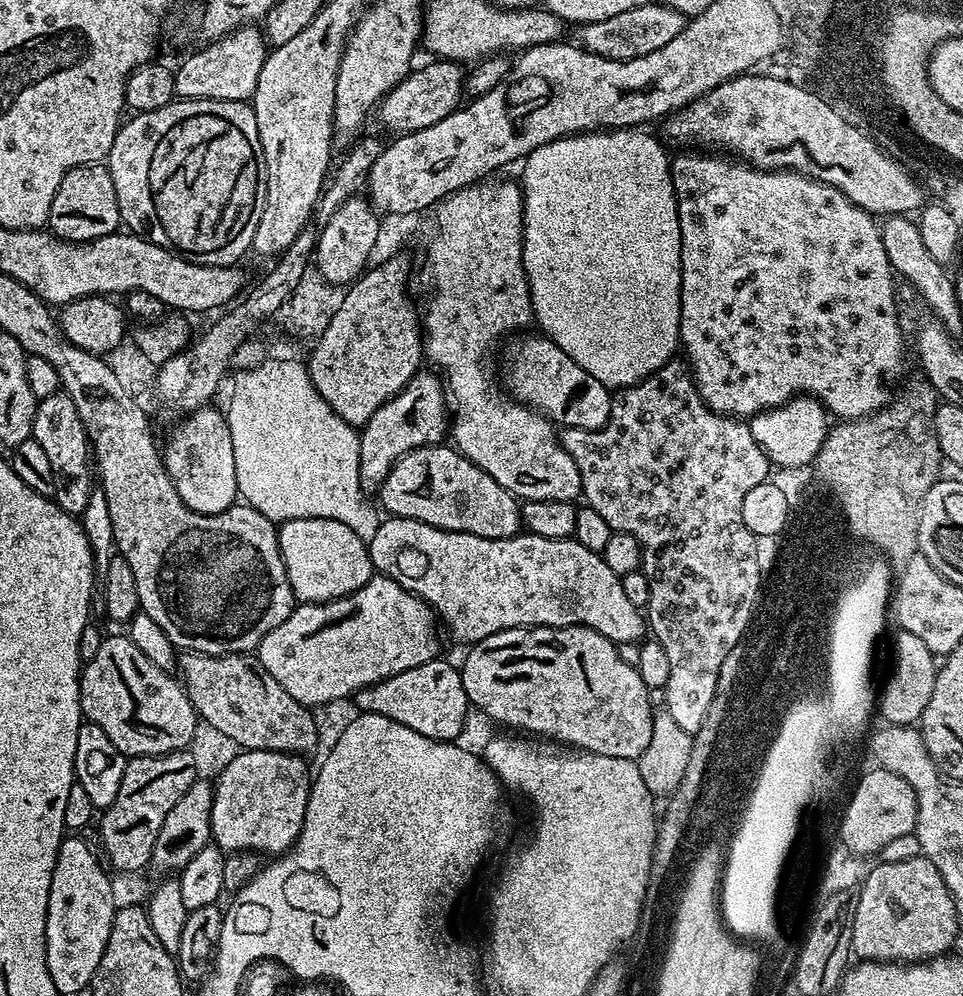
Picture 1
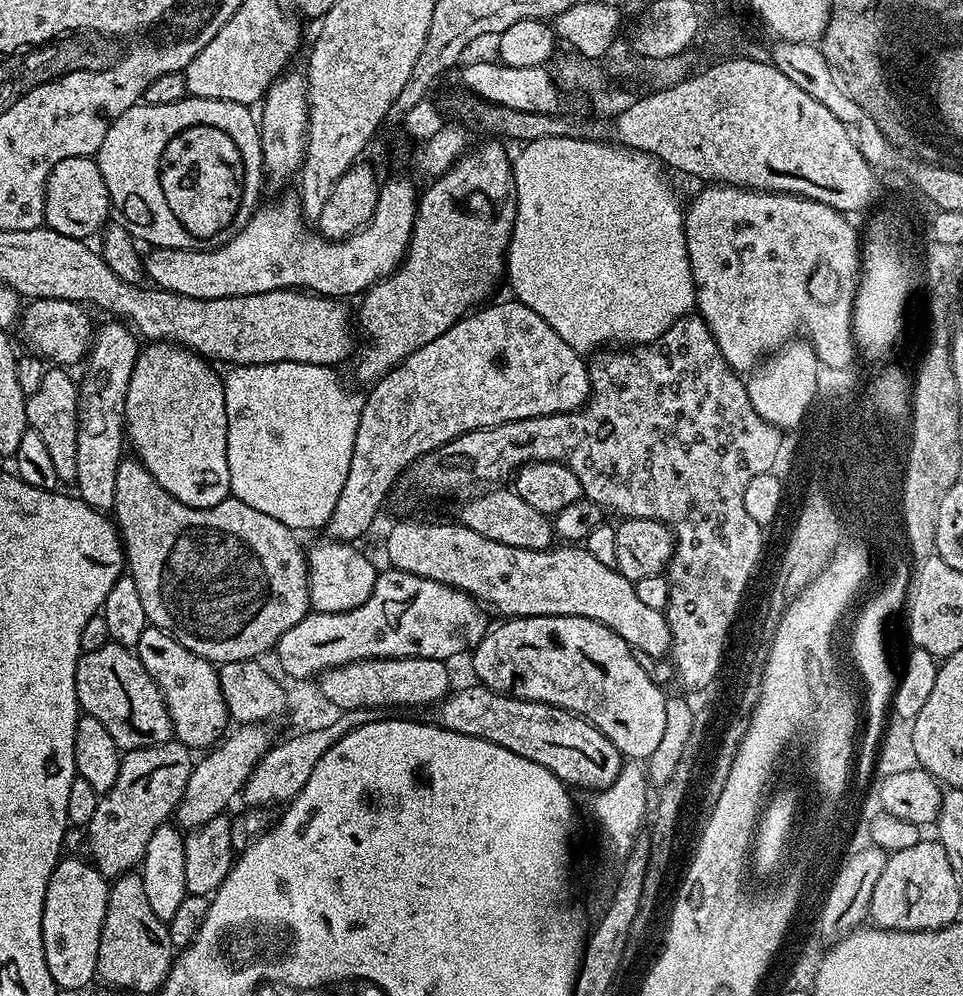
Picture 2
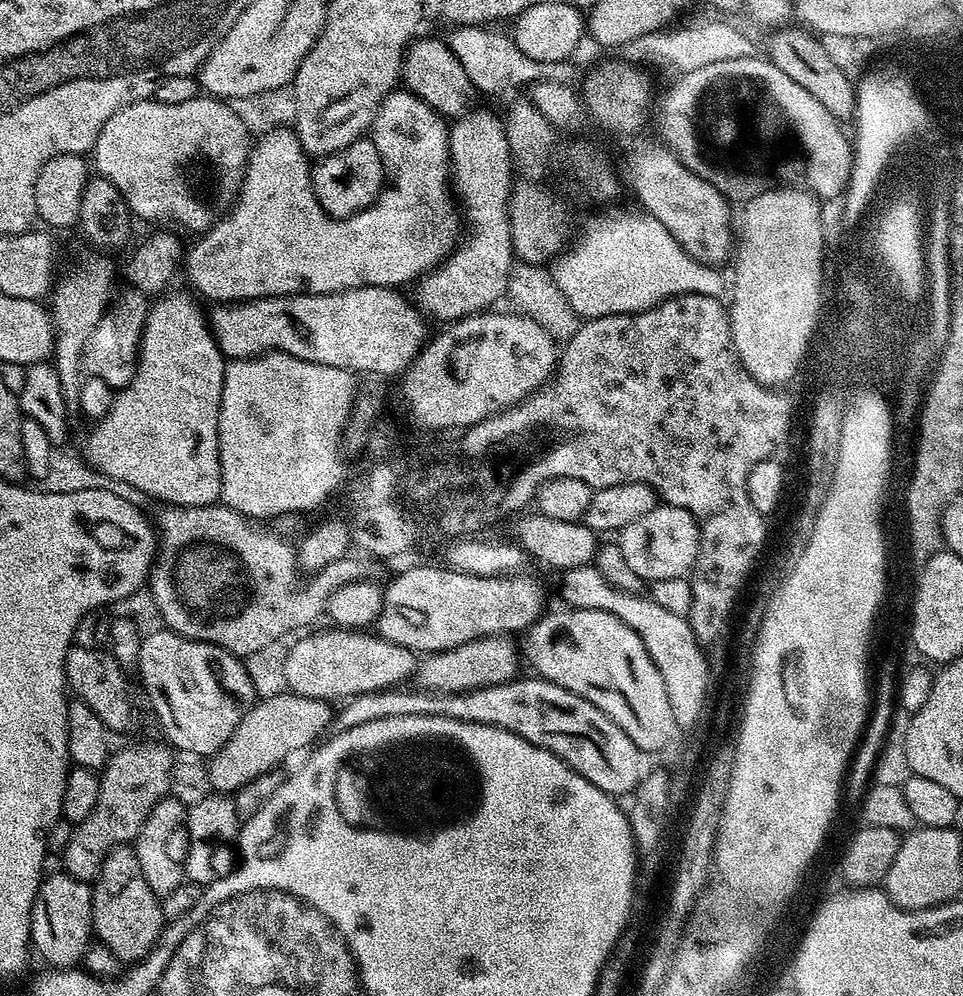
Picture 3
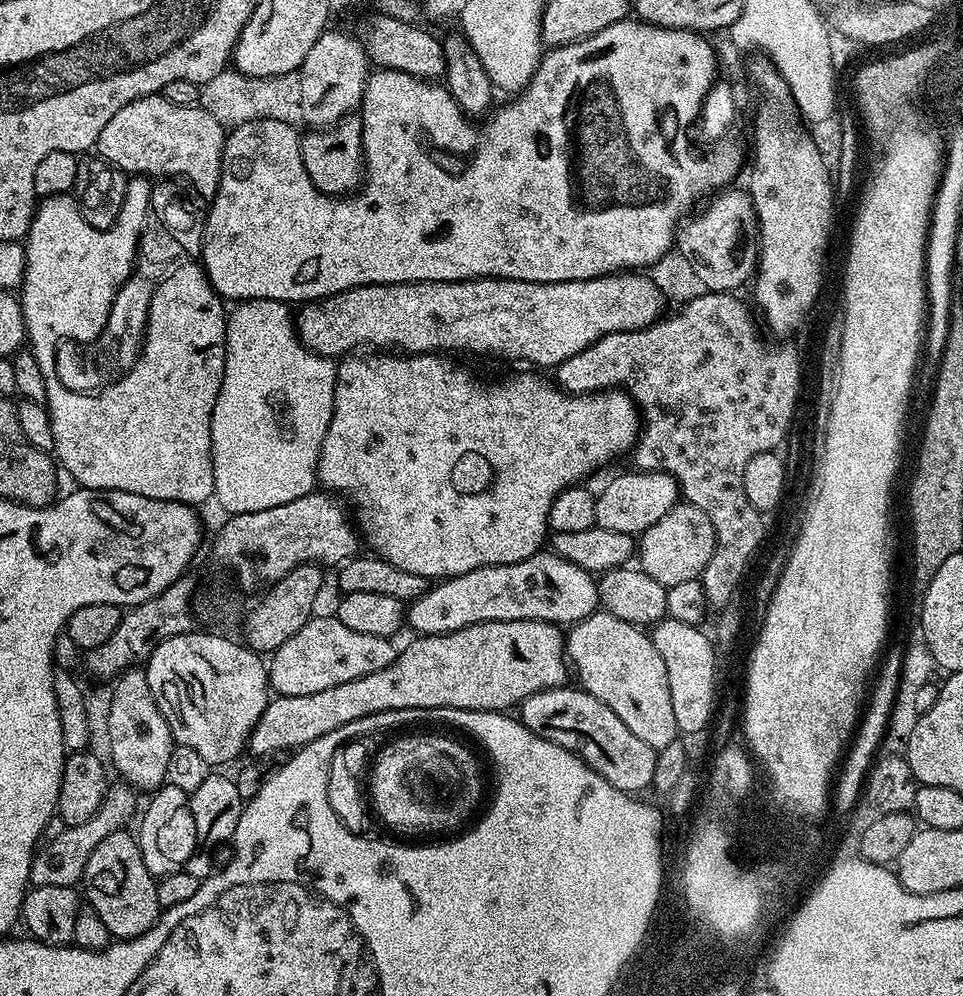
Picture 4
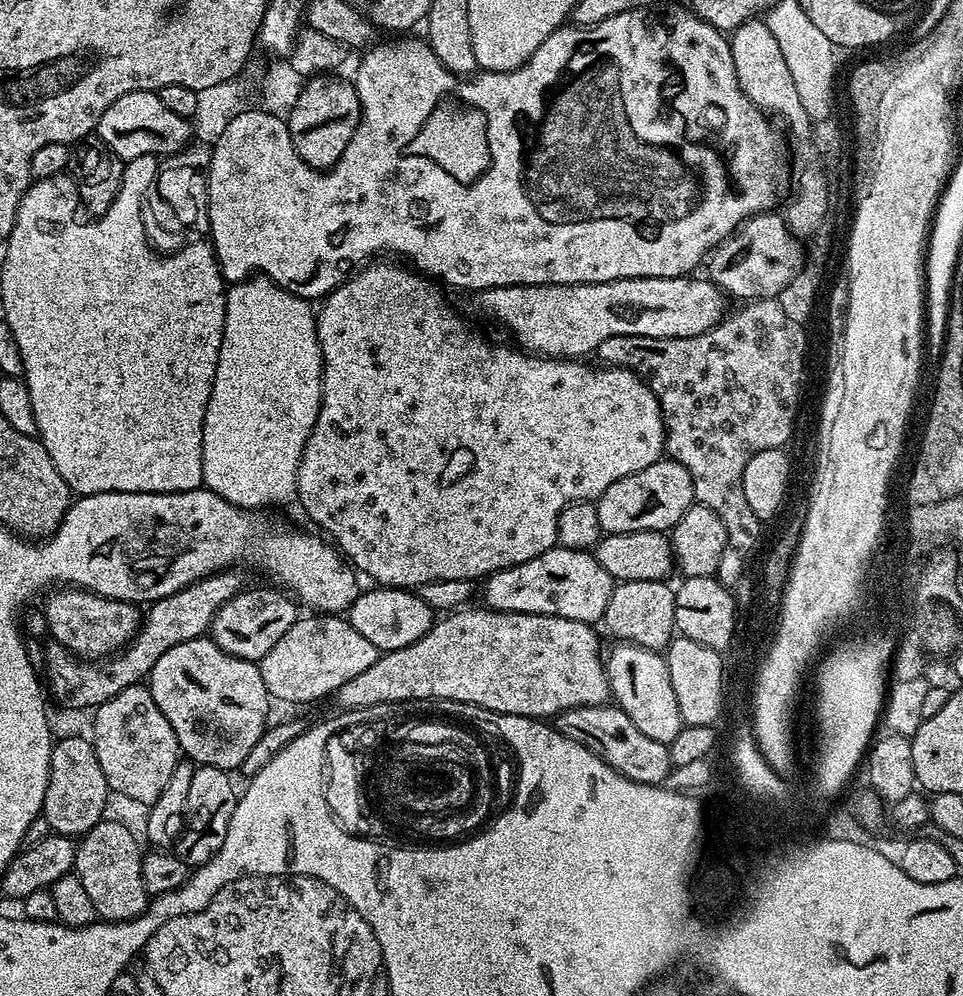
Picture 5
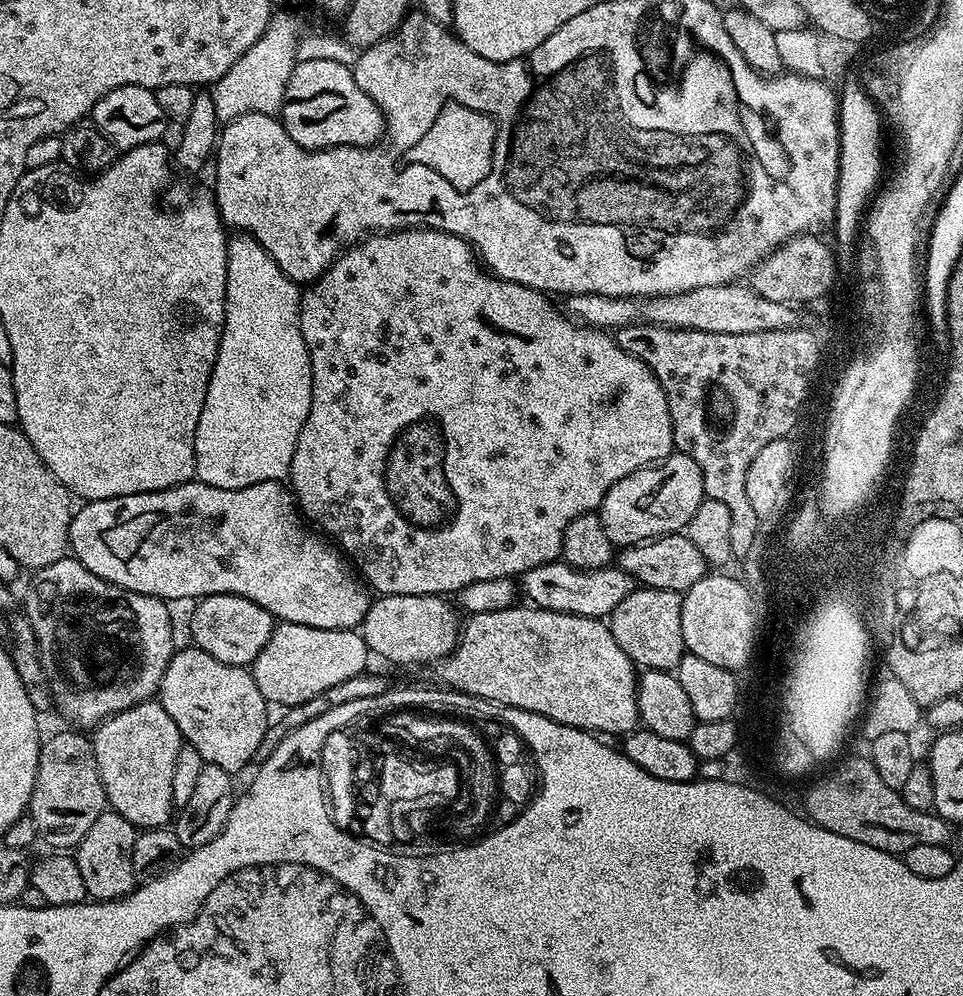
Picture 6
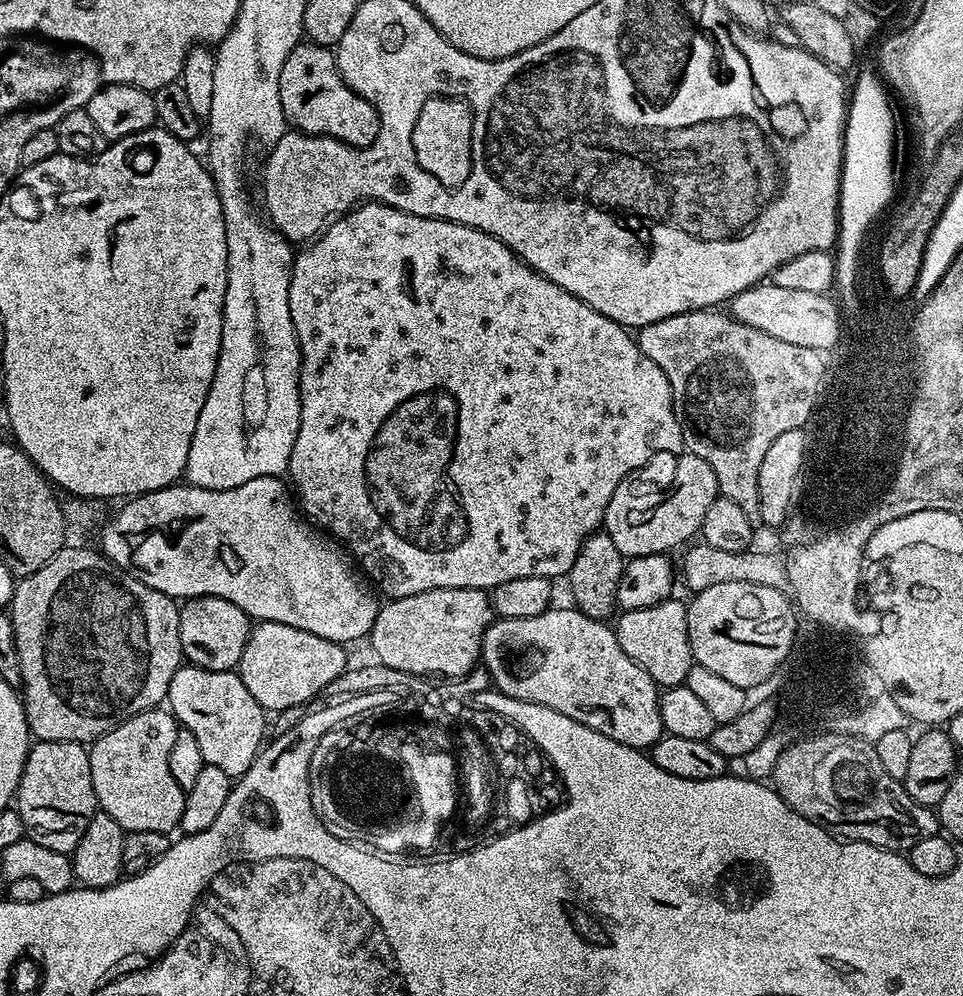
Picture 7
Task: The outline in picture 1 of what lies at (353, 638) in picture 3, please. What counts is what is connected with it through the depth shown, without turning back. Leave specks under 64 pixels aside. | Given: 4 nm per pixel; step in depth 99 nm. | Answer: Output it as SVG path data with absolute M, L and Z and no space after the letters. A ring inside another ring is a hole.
M444 658L431 660L422 666L414 666L414 670L402 670L402 674L379 680L357 692L354 701L361 712L382 714L382 718L390 718L402 726L410 726L410 730L418 730L418 734L426 734L426 738L449 742L459 737L456 735L463 730L470 713L459 667L455 663L447 664Z

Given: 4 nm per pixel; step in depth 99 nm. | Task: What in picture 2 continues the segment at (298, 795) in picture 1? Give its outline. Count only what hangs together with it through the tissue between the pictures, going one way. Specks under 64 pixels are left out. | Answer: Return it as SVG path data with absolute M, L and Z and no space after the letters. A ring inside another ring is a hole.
M359 708L358 710L343 711L338 722L327 727L326 730L310 730L309 732L297 731L289 740L273 743L262 759L256 764L256 769L250 774L250 778L244 784L242 800L248 806L272 806L268 804L287 805L288 801L295 798L306 786L314 766L318 766L318 758L326 754L334 742L338 742L348 732L352 732L358 726L366 726L375 720L385 719L386 712L382 708Z

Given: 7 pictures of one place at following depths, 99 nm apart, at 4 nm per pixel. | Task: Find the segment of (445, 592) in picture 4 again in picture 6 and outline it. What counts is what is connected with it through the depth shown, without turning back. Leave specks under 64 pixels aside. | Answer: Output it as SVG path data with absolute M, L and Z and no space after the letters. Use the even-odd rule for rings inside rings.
M553 562L538 566L522 576L523 595L525 592L535 607L551 612L569 612L575 616L611 617L614 606L618 606L618 602L622 602L622 598L626 598L626 594L630 594L633 587L632 576L618 566L595 568L586 572L570 564Z

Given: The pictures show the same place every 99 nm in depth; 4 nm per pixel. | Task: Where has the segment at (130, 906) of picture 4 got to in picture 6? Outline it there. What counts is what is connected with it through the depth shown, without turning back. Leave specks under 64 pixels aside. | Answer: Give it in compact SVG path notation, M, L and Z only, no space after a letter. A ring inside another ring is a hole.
M105 810L98 814L98 819L90 830L82 837L74 849L74 859L78 870L82 874L82 882L86 882L88 896L93 901L120 900L130 895L132 889L137 887L138 881L134 874L134 842L138 830L122 814Z

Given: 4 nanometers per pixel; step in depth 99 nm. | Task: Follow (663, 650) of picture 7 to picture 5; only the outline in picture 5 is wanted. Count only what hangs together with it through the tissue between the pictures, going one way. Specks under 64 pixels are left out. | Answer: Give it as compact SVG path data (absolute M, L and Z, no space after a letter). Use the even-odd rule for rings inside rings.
M662 580L617 583L610 594L610 602L606 602L603 627L608 627L609 634L617 636L617 641L649 648L651 652L667 649L668 643L677 635L674 618L676 594L670 585Z

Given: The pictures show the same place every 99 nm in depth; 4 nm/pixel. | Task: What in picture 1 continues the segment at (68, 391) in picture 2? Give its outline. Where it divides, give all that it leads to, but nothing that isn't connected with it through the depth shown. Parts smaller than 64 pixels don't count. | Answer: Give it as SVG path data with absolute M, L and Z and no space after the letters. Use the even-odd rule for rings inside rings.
M55 392L50 394L50 398L37 403L31 439L42 446L42 451L48 455L50 467L54 470L52 499L63 512L69 512L78 518L86 510L86 502L90 502L94 487L94 464L90 459L88 431L84 428L82 418L78 418L78 409L67 392Z

